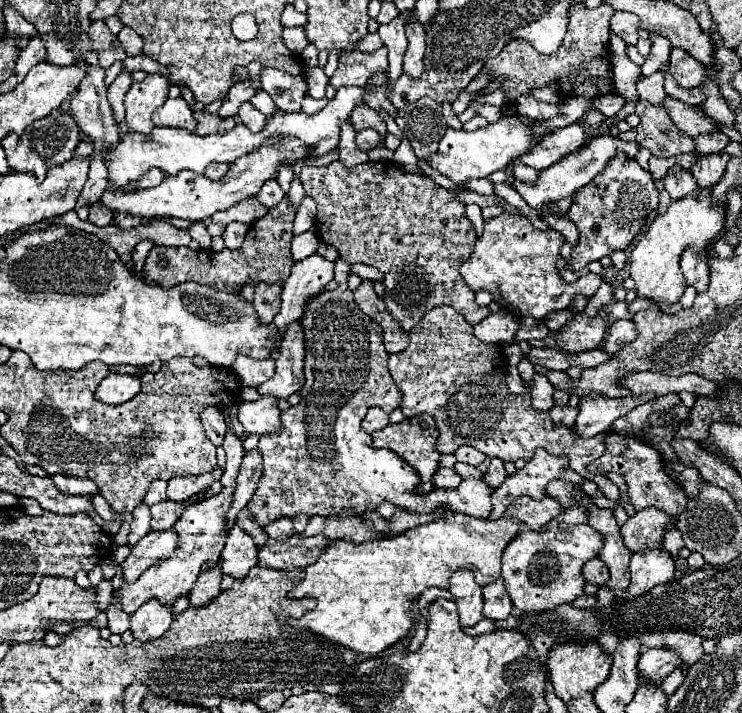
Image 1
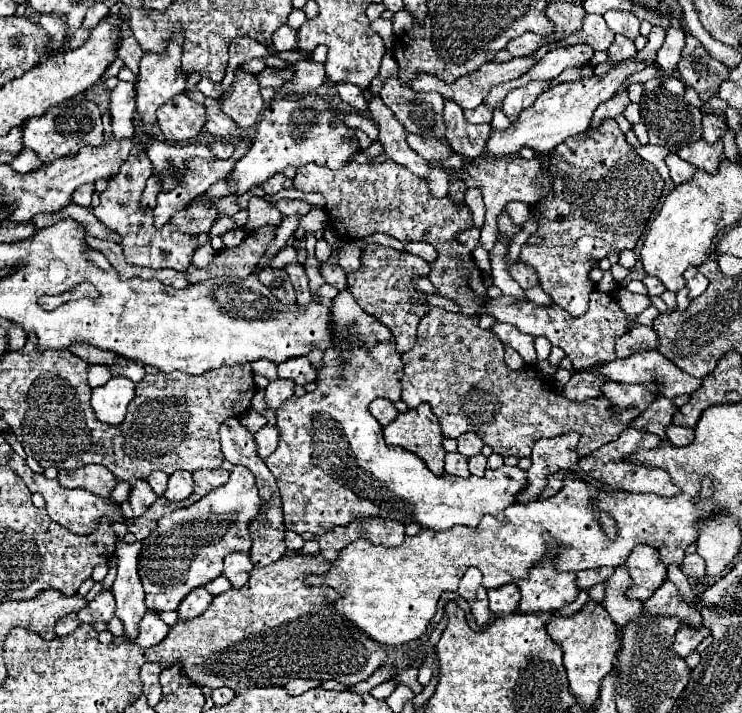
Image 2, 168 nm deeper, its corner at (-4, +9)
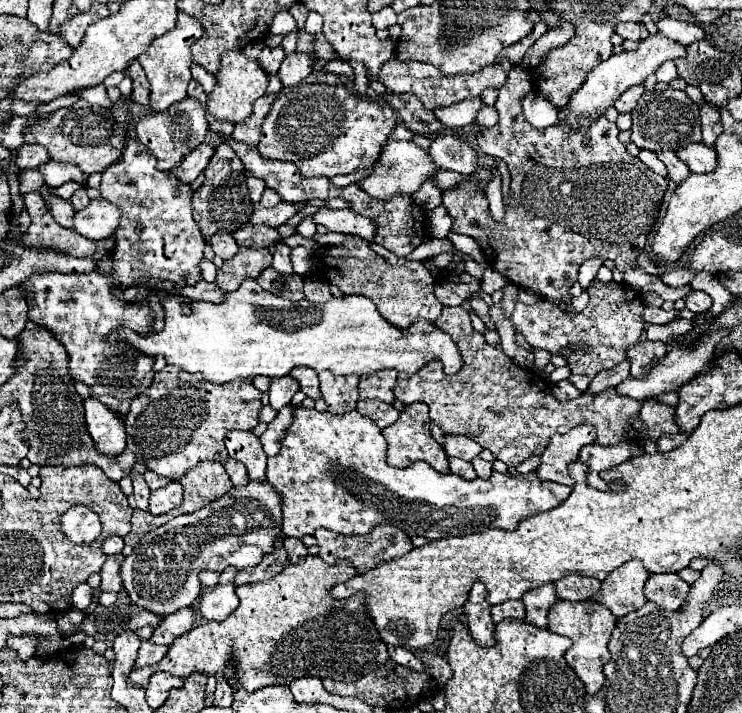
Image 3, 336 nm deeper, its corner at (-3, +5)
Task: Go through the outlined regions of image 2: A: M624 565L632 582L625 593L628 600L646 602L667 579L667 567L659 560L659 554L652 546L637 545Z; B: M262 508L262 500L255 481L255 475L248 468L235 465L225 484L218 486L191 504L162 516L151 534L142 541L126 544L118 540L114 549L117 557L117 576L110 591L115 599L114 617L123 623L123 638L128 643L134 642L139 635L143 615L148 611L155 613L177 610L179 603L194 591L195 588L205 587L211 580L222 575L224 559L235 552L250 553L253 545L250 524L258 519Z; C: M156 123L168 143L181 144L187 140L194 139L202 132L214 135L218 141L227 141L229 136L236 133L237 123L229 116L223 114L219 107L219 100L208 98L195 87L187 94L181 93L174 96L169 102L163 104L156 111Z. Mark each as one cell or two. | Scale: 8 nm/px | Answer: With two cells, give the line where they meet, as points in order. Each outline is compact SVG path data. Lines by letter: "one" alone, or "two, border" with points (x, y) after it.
A: one
B: two, border (142, 541), (137, 558), (137, 572), (144, 592), (144, 604), (148, 610)
C: two, border (186, 94), (193, 100), (203, 104), (205, 110), (203, 128), (205, 131)

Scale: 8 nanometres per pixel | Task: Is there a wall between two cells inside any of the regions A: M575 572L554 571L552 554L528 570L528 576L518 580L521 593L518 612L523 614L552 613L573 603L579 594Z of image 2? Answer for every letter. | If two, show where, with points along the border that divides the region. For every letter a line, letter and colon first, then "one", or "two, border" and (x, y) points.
A: one

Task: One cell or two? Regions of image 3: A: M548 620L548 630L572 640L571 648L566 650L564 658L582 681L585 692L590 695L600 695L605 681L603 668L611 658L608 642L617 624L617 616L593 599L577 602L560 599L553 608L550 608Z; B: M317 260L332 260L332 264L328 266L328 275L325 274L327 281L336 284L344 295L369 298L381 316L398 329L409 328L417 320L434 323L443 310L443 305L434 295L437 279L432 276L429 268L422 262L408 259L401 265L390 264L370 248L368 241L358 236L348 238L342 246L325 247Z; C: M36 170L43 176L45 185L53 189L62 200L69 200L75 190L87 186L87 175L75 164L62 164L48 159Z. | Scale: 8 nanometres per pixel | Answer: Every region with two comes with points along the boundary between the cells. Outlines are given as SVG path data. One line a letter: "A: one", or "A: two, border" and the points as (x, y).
A: one
B: one
C: two, border (83, 186), (75, 179), (68, 179), (62, 185), (58, 185), (53, 189)

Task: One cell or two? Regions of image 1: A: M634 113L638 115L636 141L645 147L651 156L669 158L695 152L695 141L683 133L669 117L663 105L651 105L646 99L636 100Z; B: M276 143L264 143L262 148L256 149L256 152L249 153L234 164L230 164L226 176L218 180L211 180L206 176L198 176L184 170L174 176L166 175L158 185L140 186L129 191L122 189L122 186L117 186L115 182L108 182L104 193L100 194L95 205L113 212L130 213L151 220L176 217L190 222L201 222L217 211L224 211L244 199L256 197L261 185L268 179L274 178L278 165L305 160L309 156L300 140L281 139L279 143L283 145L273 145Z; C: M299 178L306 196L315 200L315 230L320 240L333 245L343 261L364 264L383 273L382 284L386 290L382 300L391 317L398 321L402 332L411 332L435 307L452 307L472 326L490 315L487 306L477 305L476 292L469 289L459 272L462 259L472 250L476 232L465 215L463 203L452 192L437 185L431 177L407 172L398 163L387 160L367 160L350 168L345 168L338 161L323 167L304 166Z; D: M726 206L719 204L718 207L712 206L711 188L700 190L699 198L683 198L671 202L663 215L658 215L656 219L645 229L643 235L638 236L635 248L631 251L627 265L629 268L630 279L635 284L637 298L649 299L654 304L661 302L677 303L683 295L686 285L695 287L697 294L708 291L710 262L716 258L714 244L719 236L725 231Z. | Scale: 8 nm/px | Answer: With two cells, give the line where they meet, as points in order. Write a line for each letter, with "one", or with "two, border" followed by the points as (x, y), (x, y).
A: one
B: one
C: one
D: two, border (713, 247), (707, 246), (699, 252), (686, 247), (682, 251), (679, 269), (686, 284)

